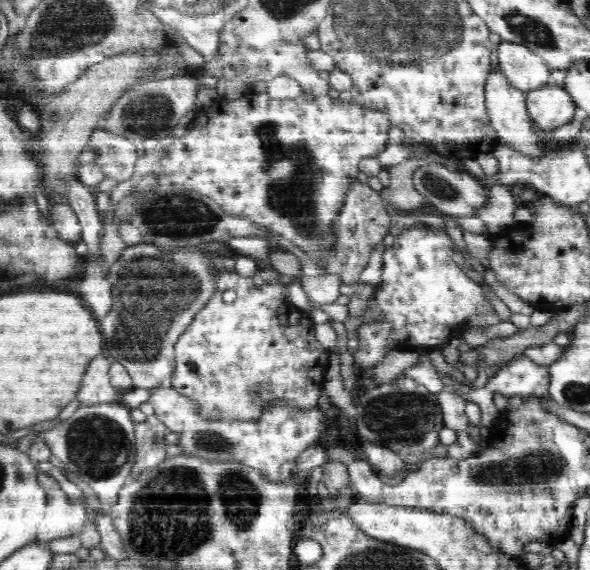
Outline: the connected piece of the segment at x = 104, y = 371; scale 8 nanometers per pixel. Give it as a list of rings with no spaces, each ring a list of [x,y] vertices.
[[[102,354],[95,356],[83,378],[83,386],[77,392],[79,407],[94,406],[98,403],[121,402],[122,396],[113,389],[109,377],[110,363]]]

